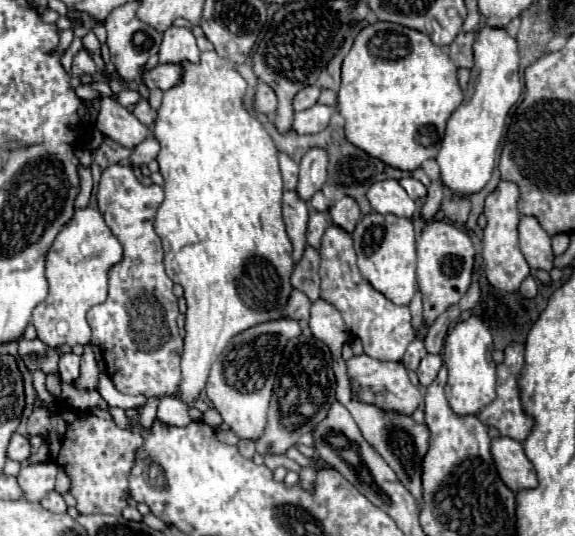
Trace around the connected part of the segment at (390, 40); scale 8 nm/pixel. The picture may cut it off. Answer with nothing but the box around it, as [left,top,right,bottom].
[337,22,463,172]

